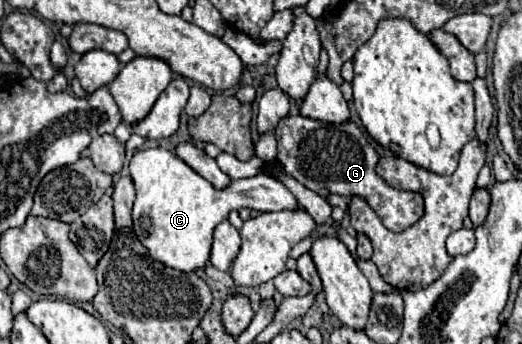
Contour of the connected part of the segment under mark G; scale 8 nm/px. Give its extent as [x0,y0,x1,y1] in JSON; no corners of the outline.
[276,116,424,232]

